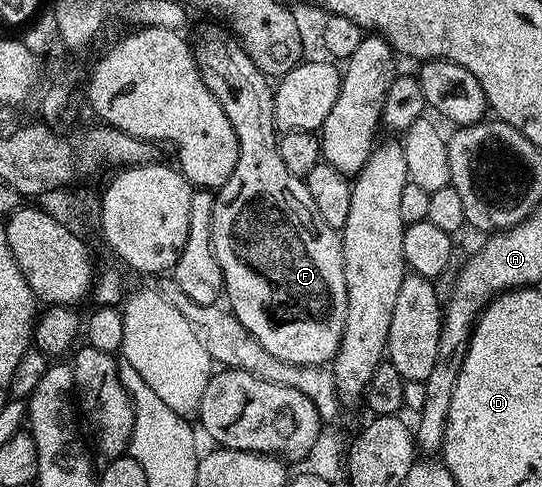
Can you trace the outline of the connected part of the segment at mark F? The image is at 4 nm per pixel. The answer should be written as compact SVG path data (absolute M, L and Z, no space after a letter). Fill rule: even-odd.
M207 27L205 38L210 43L203 38L199 39L197 44L195 42L195 53L207 88L211 88L211 92L219 100L223 112L227 112L227 120L231 120L231 128L235 128L235 136L239 140L239 160L235 160L235 172L231 172L227 184L223 184L220 190L216 191L213 200L213 251L219 268L223 272L225 281L223 294L226 299L229 297L228 309L232 310L239 320L239 324L243 324L243 328L247 328L247 332L251 332L251 336L255 336L255 340L259 340L259 344L263 344L263 348L267 348L267 352L271 352L271 356L279 356L279 360L287 360L291 364L300 366L324 366L332 363L336 358L339 344L343 340L343 328L347 324L347 276L343 264L341 235L331 228L331 224L327 224L327 220L323 220L323 216L319 216L319 208L315 208L315 200L311 197L311 192L307 192L305 179L295 176L295 172L290 172L287 164L283 164L283 156L279 156L277 147L279 131L273 116L273 90L270 79L249 59L246 50L221 46L217 41L220 34L217 27Z

